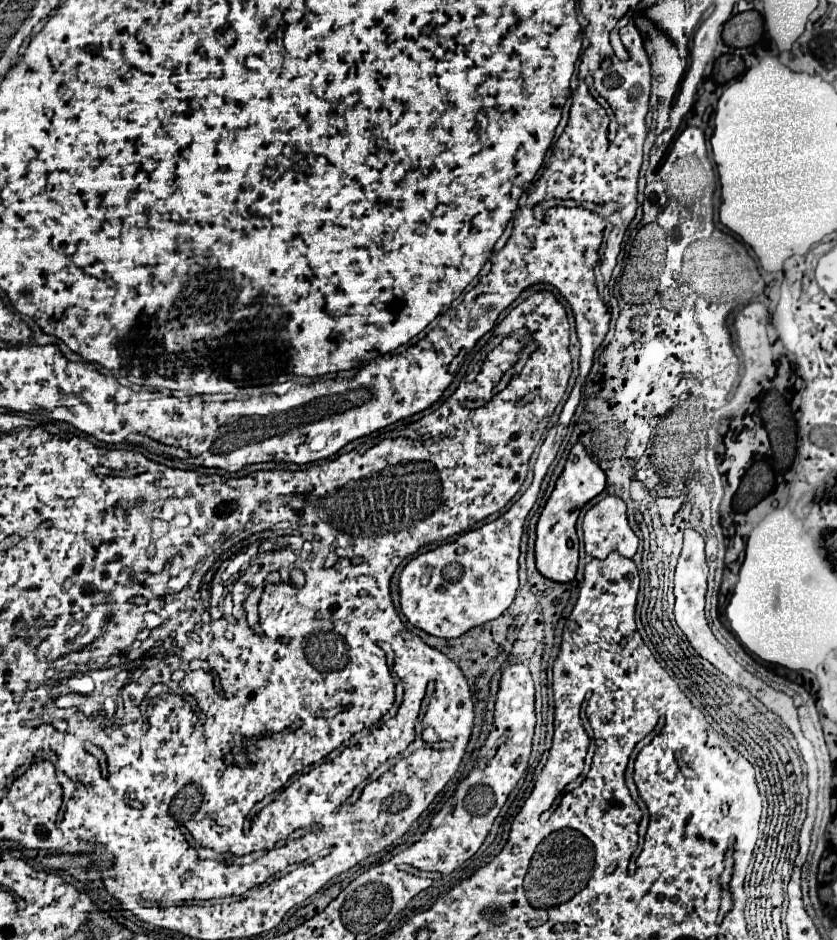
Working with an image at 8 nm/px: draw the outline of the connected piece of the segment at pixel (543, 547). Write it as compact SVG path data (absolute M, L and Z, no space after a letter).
M578 442L572 446L568 462L564 466L562 476L556 480L556 486L540 514L538 526L536 526L536 568L542 576L556 580L556 582L570 582L574 580L576 568L578 568L578 536L576 536L576 520L580 514L580 508L596 498L606 486L606 474L604 470L588 456L586 448Z

